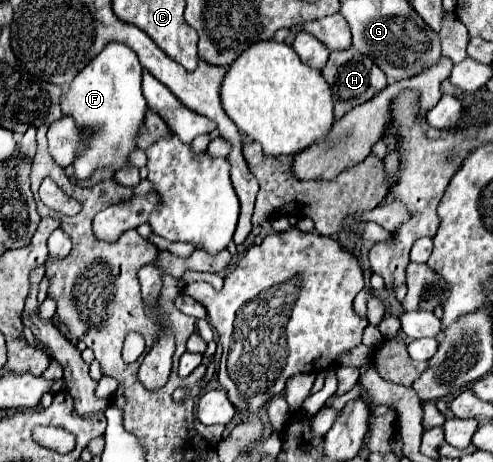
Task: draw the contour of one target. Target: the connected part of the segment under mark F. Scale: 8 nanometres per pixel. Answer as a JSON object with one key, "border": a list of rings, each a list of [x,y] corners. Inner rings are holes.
{"border":[[[108,42],[108,46],[104,46],[104,50],[68,86],[64,86],[64,114],[72,116],[84,130],[96,128],[86,150],[74,162],[76,178],[90,178],[100,166],[110,166],[114,170],[128,166],[126,158],[130,150],[136,148],[136,138],[148,110],[140,82],[142,66],[136,58],[136,52],[128,50],[128,46],[122,46],[120,42]]]}

